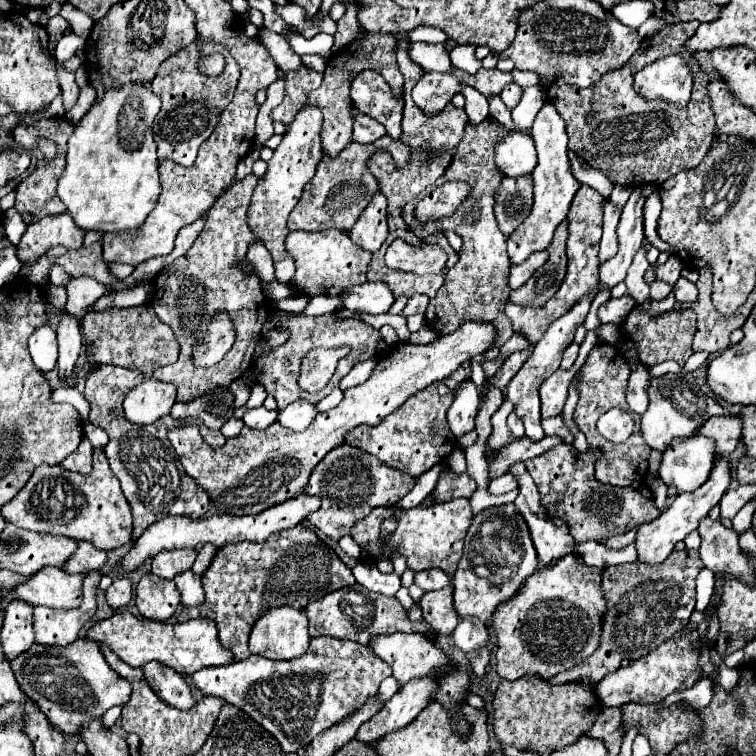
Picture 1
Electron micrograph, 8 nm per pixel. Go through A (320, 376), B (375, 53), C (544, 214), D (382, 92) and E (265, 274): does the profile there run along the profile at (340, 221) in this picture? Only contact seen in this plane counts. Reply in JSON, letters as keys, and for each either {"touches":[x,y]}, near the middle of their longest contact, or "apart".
{"A":"apart","B":{"touches":[339,152]},"C":"apart","D":{"touches":[392,137]},"E":"apart"}

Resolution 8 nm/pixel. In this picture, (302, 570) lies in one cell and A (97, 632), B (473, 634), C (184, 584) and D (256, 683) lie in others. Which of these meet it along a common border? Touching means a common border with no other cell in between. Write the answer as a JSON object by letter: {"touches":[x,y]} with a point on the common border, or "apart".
{"A":{"touches":[217,631]},"B":"apart","C":{"touches":[203,593]},"D":{"touches":[243,658]}}

